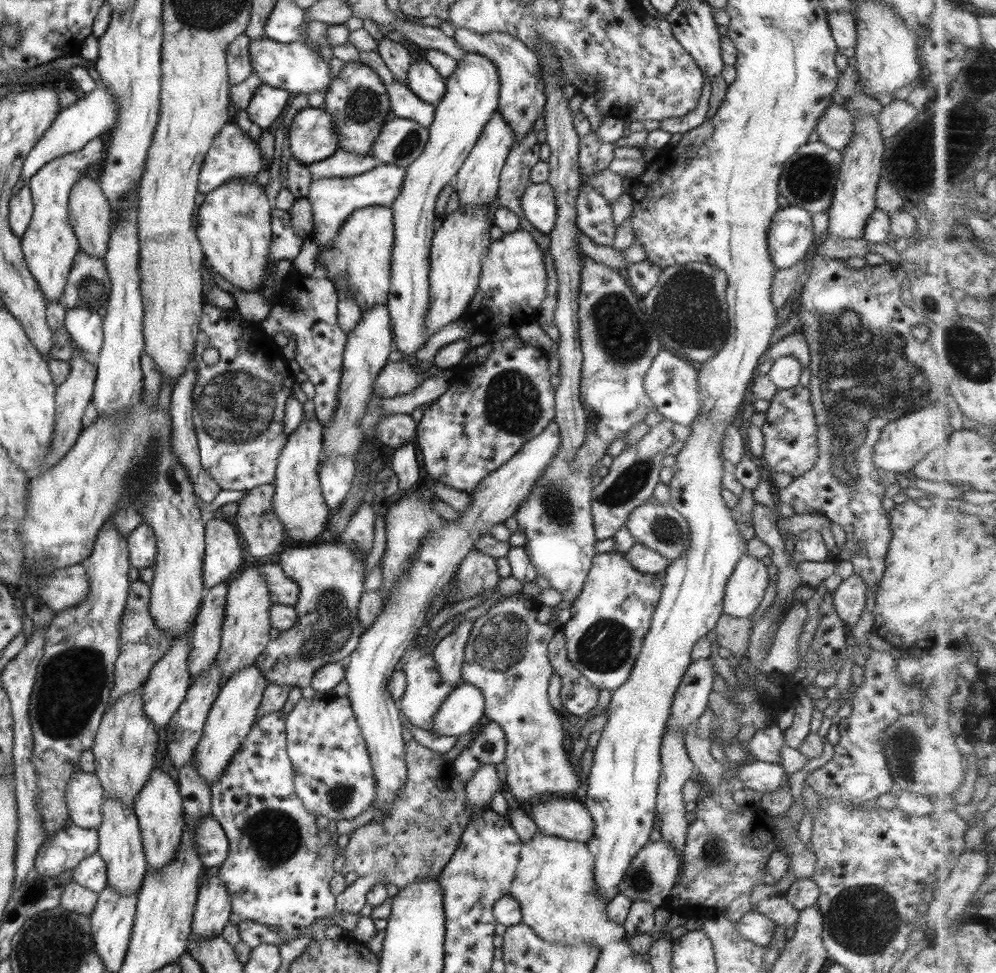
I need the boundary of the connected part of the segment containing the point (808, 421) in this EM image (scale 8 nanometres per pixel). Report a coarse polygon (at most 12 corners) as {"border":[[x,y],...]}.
{"border":[[808,388],[777,390],[764,412],[767,468],[795,478],[817,463]]}

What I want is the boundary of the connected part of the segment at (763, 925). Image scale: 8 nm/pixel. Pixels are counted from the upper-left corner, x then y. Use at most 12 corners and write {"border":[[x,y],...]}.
{"border":[[754,911],[734,922],[735,932],[767,947],[779,929]]}

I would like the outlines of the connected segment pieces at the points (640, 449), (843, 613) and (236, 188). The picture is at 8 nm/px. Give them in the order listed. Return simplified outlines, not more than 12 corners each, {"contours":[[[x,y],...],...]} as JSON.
{"contours":[[[673,424],[612,458],[591,491],[596,540],[652,495]],[[852,574],[831,593],[844,626],[855,626],[865,606],[866,584]],[[263,187],[205,194],[195,232],[208,266],[260,292],[271,233]]]}

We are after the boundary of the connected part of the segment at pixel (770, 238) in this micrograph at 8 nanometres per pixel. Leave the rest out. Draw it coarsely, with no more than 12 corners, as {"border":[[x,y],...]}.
{"border":[[778,207],[767,244],[777,270],[815,245],[810,214]]}

